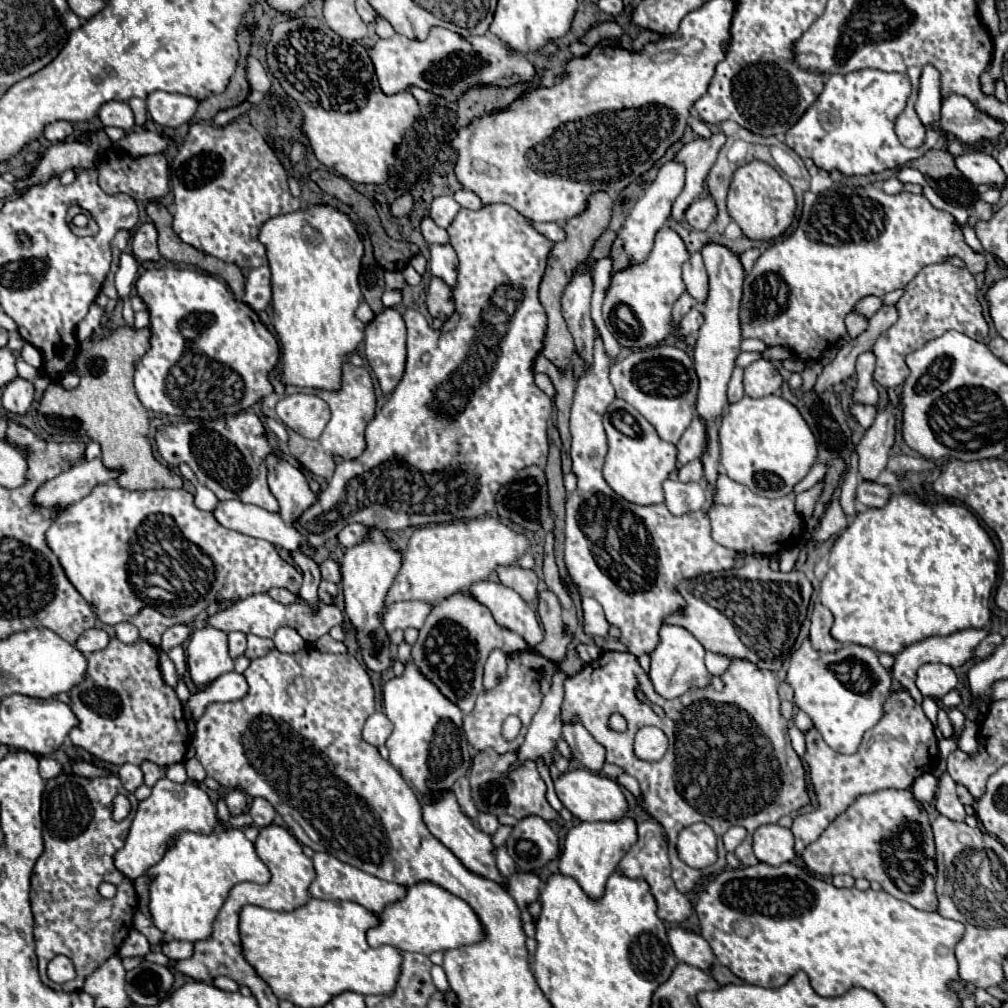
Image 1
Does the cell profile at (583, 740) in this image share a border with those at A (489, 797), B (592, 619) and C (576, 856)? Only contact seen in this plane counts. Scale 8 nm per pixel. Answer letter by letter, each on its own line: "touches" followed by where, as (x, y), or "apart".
A: apart
B: apart
C: apart

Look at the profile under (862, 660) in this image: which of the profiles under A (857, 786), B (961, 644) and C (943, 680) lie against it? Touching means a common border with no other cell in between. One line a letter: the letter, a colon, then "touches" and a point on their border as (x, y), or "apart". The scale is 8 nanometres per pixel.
A: touches (862, 736)
B: touches (891, 676)
C: apart

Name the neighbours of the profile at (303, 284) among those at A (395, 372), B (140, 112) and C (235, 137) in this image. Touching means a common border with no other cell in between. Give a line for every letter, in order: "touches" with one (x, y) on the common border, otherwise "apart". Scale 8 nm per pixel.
A: touches (363, 334)
B: apart
C: touches (264, 222)

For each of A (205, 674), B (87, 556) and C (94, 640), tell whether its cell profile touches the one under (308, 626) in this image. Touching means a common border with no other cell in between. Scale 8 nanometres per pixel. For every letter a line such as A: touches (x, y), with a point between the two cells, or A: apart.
A: touches (217, 628)
B: touches (249, 595)
C: apart

